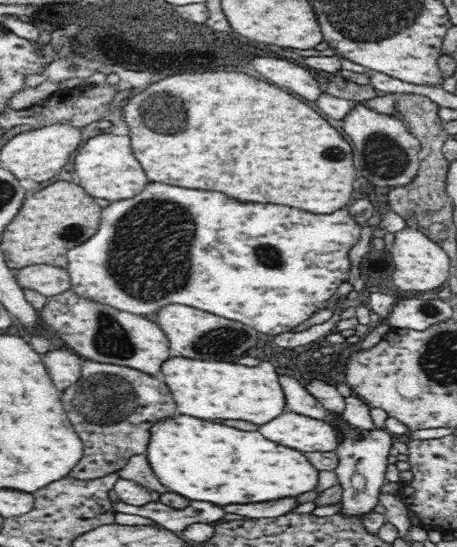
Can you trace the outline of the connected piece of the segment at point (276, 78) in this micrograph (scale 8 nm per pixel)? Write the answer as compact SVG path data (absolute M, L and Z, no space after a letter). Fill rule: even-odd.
M257 56L251 61L253 69L263 75L267 83L273 83L277 87L285 87L293 93L297 93L309 102L317 102L323 95L318 81L311 76L308 68L297 66L291 60Z

